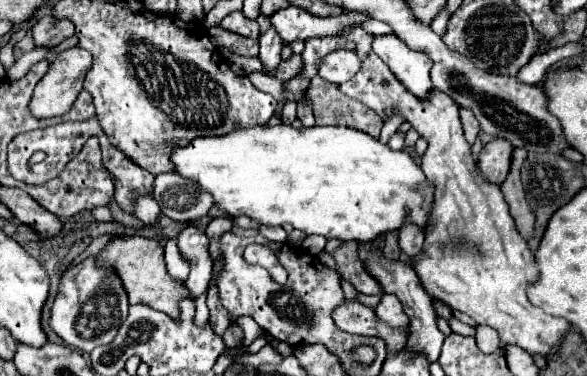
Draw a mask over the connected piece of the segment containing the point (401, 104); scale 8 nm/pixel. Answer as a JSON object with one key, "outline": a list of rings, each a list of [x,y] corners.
{"outline":[[[360,26],[346,28],[342,36],[308,38],[304,42],[304,52],[300,54],[302,72],[296,78],[318,76],[318,60],[338,50],[342,44],[356,44],[354,52],[358,54],[362,66],[354,78],[338,84],[340,92],[366,104],[382,120],[392,114],[400,114],[406,122],[410,122],[420,138],[428,142],[428,150],[422,156],[422,170],[434,186],[434,204],[428,216],[424,246],[420,254],[410,256],[422,288],[430,294],[430,298],[452,310],[468,314],[478,324],[494,326],[502,344],[516,344],[530,354],[550,356],[570,324],[564,318],[548,316],[528,302],[524,288],[528,282],[536,280],[538,272],[534,266],[534,254],[518,232],[500,188],[496,184],[486,184],[476,174],[470,144],[464,138],[458,104],[440,90],[432,90],[424,100],[406,92],[406,86],[372,52],[370,38],[372,36],[364,34]]]}

